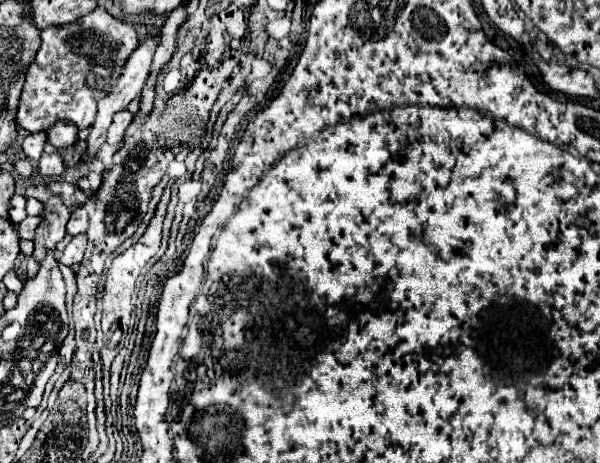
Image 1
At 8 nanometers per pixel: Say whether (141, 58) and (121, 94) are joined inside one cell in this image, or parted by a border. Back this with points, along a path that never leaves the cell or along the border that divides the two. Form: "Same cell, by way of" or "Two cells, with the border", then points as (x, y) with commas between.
Same cell, by way of (139, 77)

